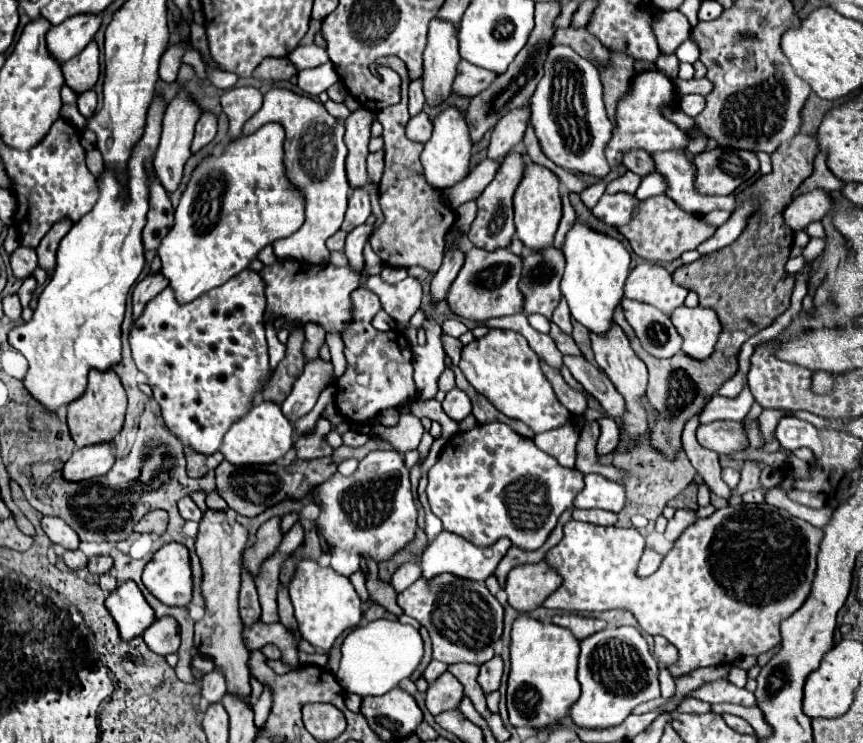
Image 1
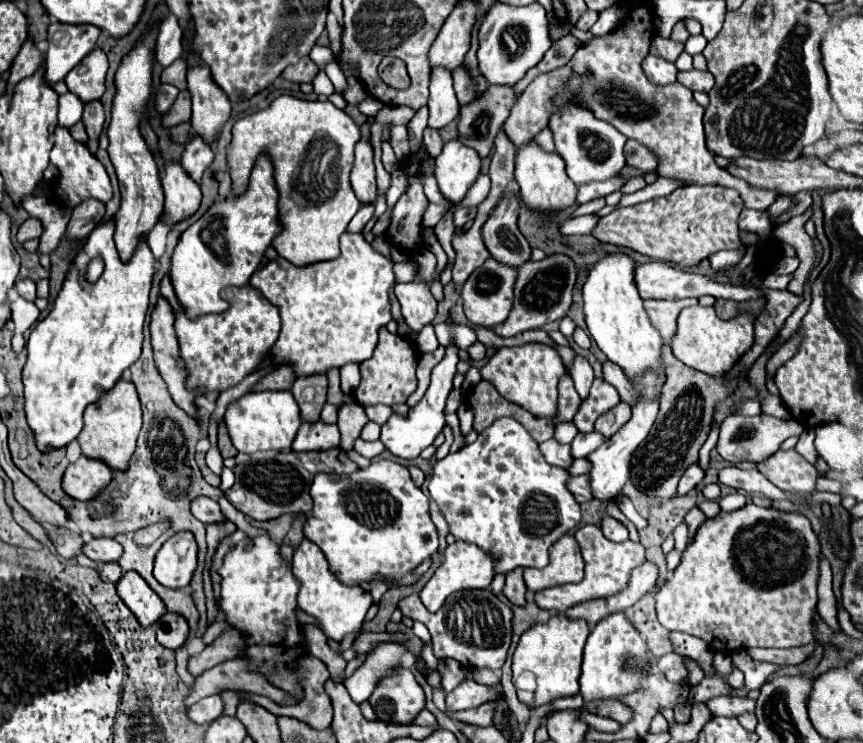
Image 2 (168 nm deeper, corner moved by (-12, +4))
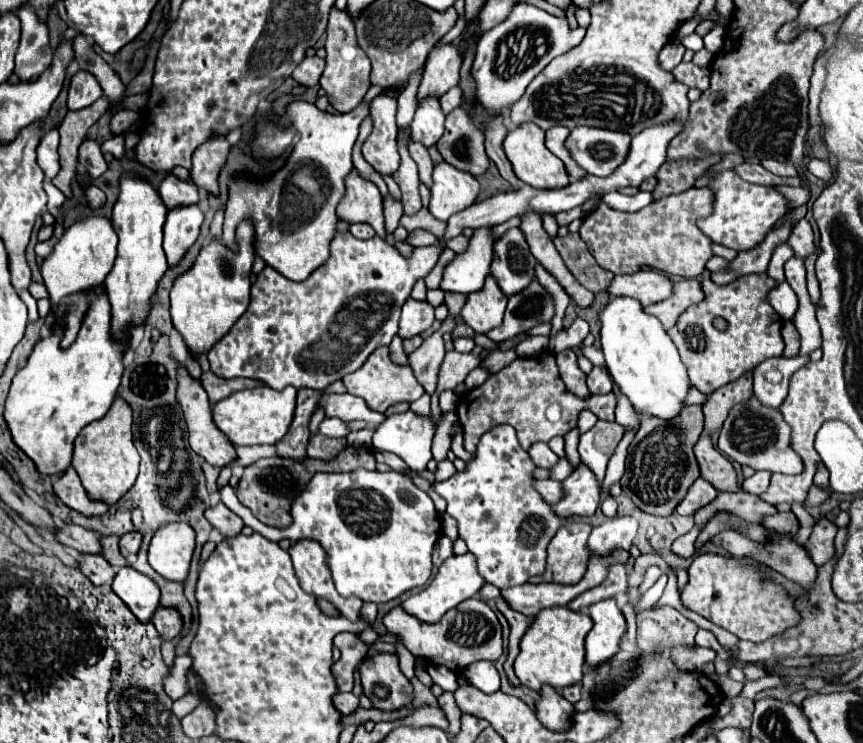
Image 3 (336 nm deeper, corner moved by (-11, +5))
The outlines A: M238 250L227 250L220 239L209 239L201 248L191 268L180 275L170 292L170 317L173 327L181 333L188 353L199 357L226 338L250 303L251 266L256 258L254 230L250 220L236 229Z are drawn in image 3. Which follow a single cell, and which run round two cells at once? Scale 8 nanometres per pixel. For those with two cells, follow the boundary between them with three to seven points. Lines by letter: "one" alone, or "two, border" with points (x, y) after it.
A: one

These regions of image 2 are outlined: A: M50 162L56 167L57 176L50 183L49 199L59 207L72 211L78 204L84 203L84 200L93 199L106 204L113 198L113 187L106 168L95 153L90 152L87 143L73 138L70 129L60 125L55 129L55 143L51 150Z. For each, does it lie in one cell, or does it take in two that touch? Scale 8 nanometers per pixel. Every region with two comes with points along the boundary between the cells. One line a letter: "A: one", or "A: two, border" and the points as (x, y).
A: one

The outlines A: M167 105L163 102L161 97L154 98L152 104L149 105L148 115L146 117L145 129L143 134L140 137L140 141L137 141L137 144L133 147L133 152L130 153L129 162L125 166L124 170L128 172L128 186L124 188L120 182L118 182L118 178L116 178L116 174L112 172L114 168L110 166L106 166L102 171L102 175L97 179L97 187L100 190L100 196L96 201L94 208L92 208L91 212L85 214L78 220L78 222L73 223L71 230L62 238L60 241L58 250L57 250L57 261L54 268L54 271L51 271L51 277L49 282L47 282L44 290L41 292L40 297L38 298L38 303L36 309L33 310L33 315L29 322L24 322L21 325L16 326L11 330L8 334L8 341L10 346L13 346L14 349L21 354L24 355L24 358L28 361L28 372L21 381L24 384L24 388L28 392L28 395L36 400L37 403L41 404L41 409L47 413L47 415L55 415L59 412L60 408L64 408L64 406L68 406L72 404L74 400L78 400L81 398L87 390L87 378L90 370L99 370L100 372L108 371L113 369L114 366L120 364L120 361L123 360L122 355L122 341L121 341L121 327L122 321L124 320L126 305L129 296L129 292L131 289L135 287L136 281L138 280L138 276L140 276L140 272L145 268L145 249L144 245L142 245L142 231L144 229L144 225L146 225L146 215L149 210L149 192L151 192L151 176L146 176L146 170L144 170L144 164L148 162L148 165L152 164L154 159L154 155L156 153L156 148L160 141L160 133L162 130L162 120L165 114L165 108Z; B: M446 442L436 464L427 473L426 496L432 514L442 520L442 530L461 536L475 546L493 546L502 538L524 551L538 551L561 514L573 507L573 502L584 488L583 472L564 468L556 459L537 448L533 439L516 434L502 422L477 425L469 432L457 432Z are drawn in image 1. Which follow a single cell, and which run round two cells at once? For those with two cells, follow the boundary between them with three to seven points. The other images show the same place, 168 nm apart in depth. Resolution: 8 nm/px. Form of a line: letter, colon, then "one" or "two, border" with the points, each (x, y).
A: one
B: one

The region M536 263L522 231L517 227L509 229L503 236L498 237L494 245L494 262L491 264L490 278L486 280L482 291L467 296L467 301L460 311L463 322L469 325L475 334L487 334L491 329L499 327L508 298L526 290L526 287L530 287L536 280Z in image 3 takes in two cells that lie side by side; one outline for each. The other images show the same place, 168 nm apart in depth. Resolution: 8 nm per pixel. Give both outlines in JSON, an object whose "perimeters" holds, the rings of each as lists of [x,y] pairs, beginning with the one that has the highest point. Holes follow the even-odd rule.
{"perimeters":[[[[515,227],[497,238],[490,276],[495,278],[499,290],[511,298],[536,280],[536,263],[522,231]]],[[[490,276],[483,290],[467,296],[466,300],[460,316],[463,322],[475,331],[475,334],[487,334],[491,329],[499,327],[508,297],[499,290],[494,277]]]]}

